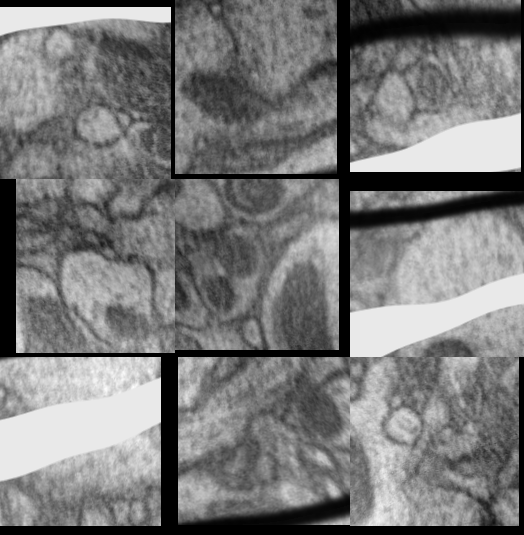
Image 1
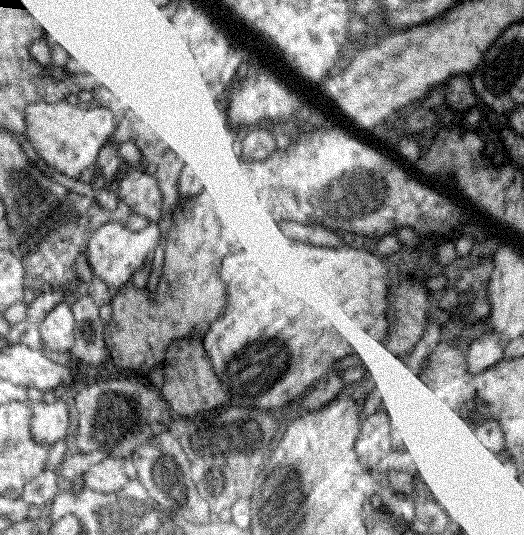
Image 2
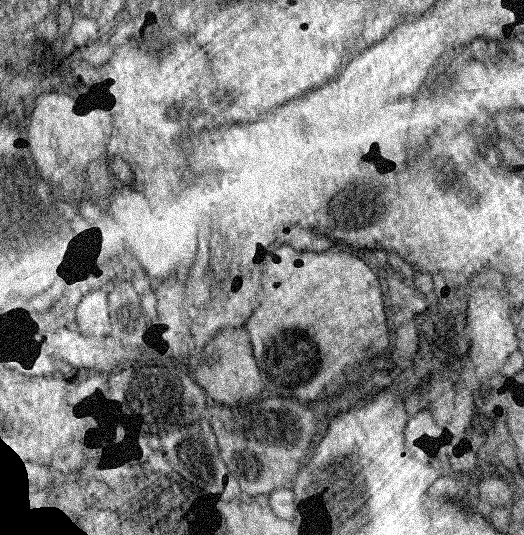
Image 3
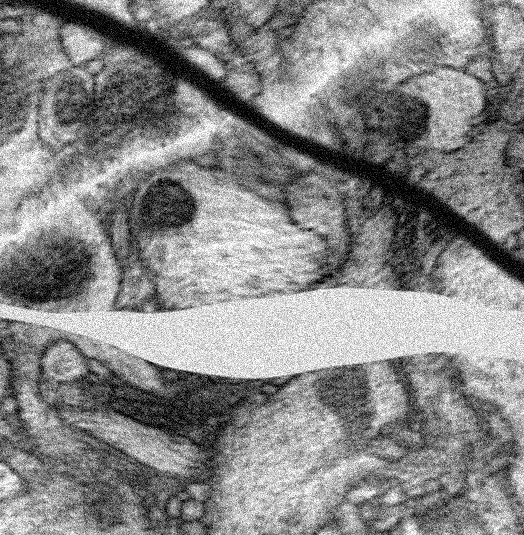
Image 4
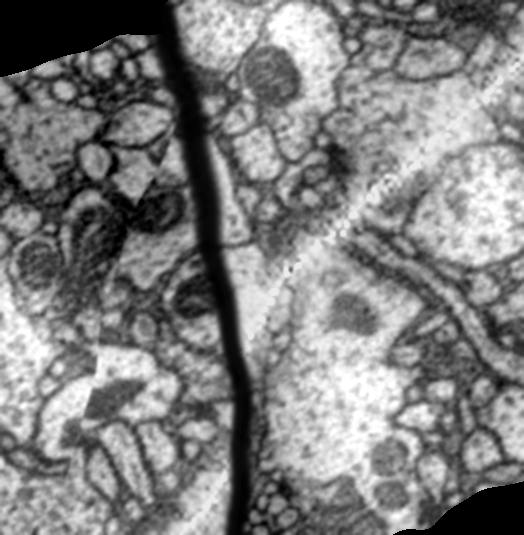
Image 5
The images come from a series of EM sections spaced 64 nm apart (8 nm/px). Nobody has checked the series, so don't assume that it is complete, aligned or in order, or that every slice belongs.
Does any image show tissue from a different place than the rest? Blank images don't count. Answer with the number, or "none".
none

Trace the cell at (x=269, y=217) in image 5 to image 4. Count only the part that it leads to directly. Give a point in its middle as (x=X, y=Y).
(x=373, y=199)

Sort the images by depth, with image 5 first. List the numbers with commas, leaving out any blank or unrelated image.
5, 4, 1, 3, 2

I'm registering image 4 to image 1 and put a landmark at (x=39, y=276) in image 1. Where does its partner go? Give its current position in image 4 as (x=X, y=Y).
(x=466, y=56)

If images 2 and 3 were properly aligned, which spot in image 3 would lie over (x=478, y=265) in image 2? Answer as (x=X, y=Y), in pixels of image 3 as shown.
(x=454, y=296)

